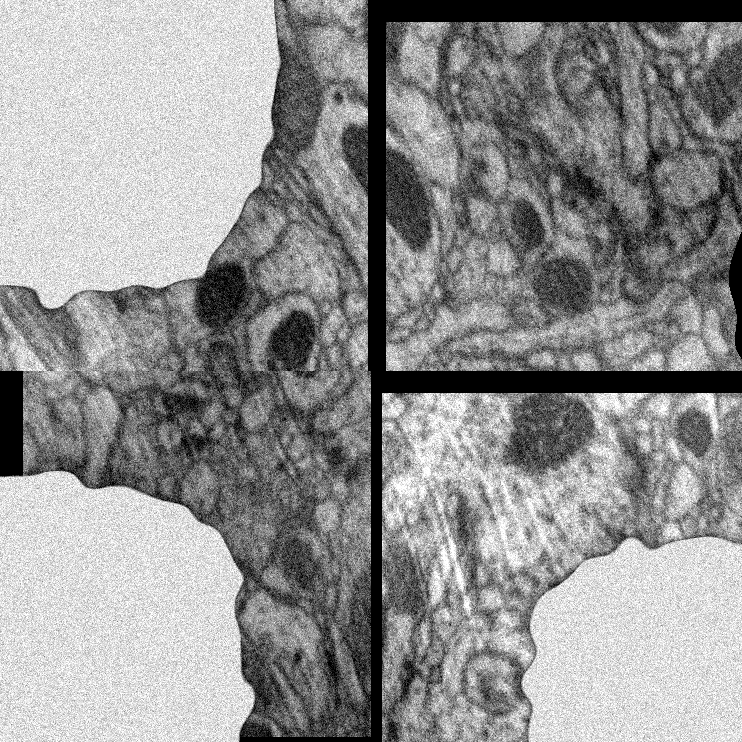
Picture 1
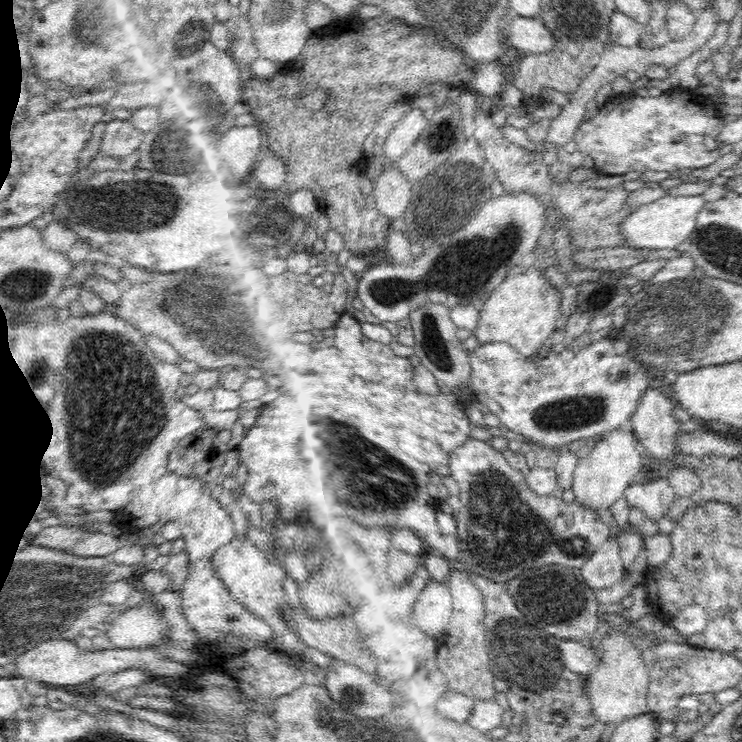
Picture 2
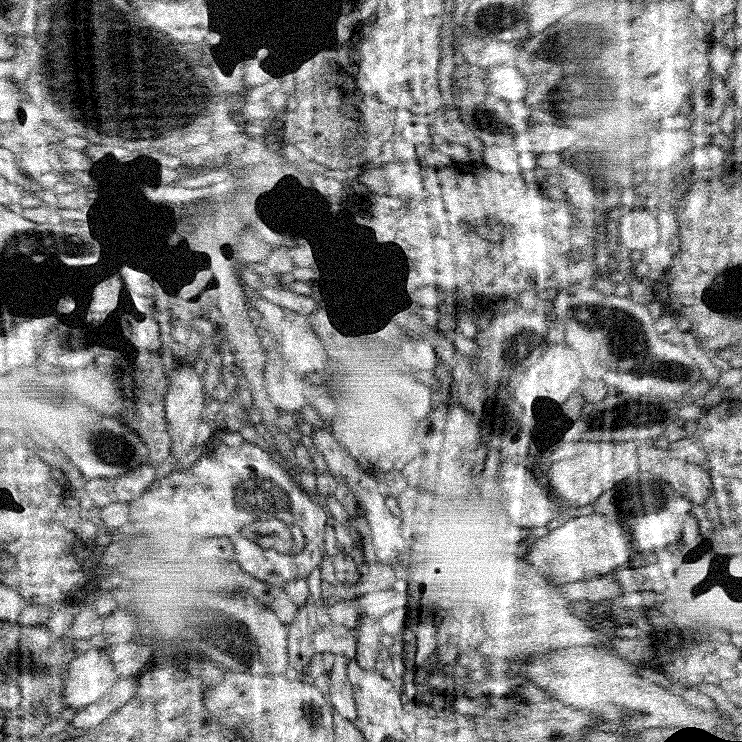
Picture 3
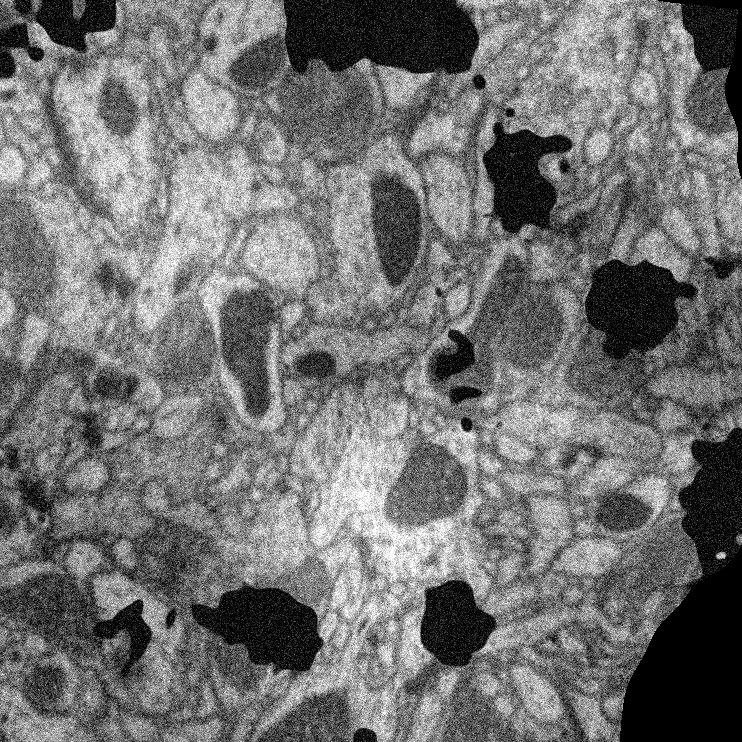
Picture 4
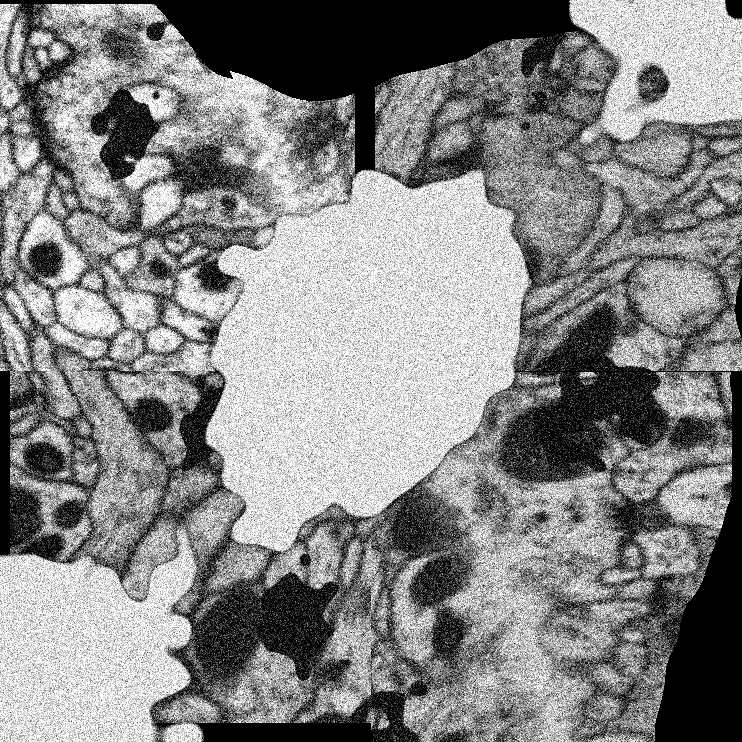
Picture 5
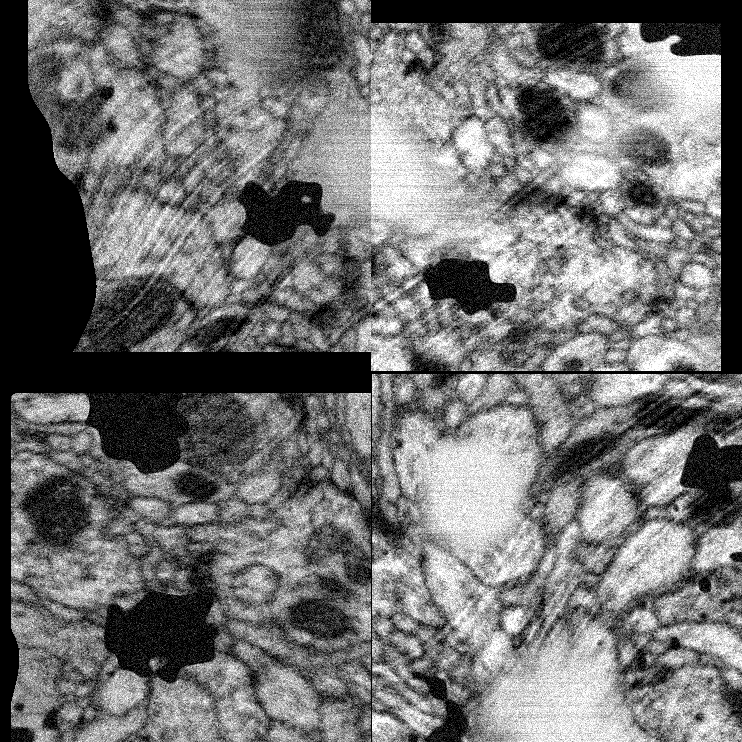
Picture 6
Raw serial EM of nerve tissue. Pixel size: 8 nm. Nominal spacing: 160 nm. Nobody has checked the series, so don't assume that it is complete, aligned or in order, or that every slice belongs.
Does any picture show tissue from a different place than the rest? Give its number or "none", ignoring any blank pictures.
5

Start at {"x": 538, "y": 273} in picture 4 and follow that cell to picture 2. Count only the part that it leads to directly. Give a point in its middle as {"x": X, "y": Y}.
{"x": 608, "y": 565}

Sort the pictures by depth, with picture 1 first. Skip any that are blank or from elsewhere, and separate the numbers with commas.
1, 4, 2, 6, 3

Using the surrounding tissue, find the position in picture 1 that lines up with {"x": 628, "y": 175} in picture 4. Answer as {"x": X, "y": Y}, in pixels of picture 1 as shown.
{"x": 615, "y": 93}

